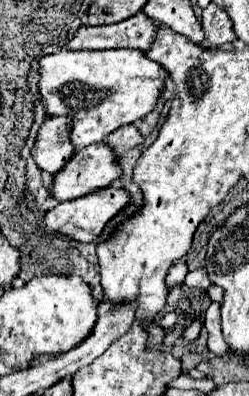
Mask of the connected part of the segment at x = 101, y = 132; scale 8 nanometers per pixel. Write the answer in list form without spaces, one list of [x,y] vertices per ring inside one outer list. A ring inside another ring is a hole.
[[[109,49],[109,51],[57,51],[39,59],[41,65],[41,79],[39,89],[45,101],[45,111],[49,115],[67,115],[73,119],[71,143],[75,149],[83,149],[87,145],[103,141],[115,129],[129,125],[141,117],[145,117],[159,101],[163,91],[163,83],[167,79],[167,71],[151,61],[139,49]]]

